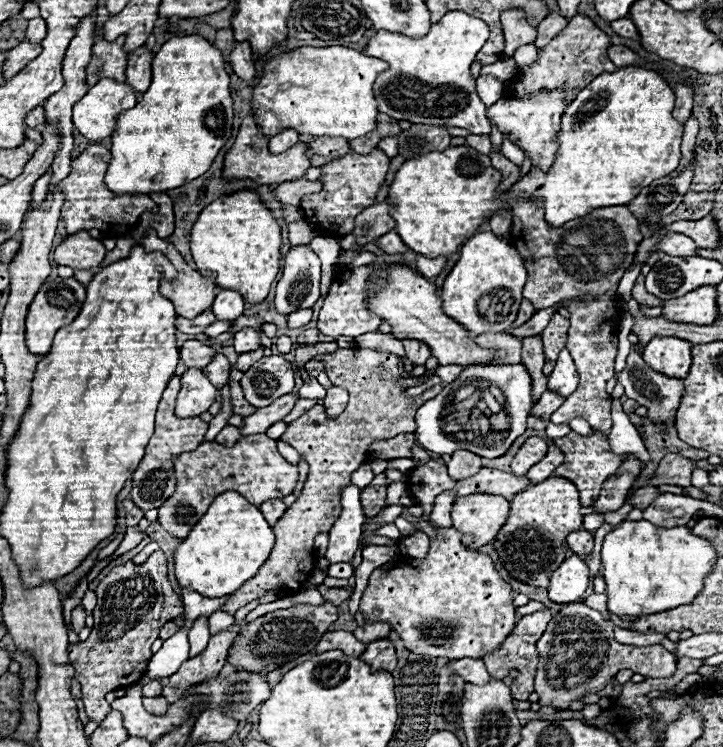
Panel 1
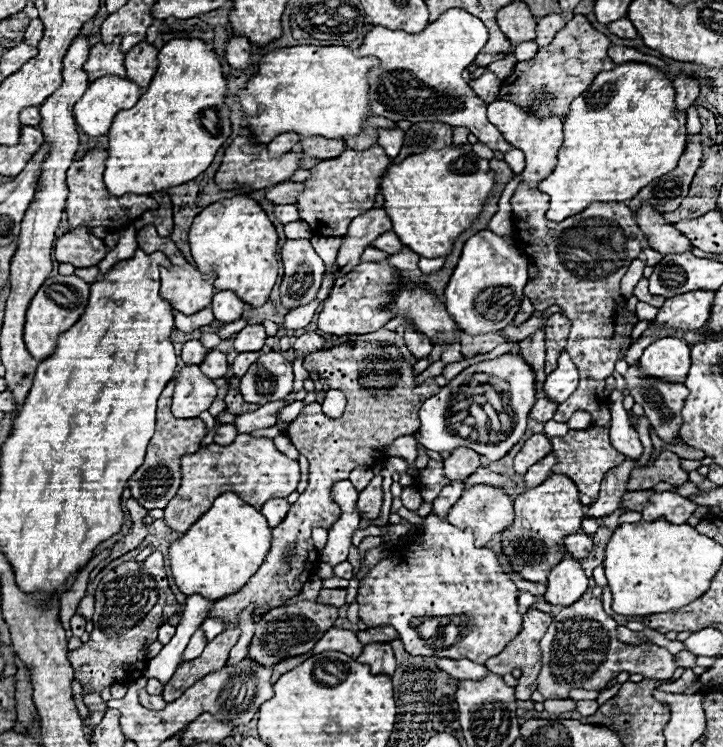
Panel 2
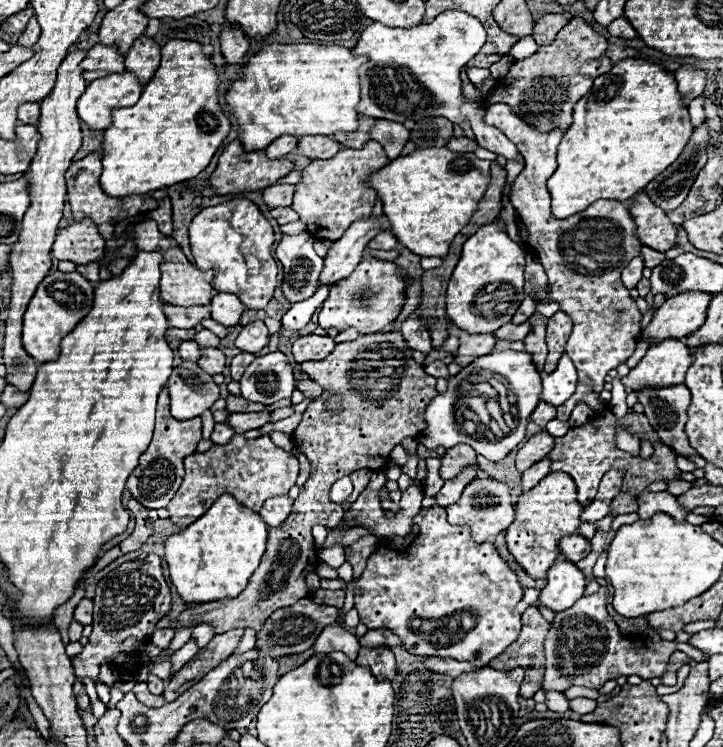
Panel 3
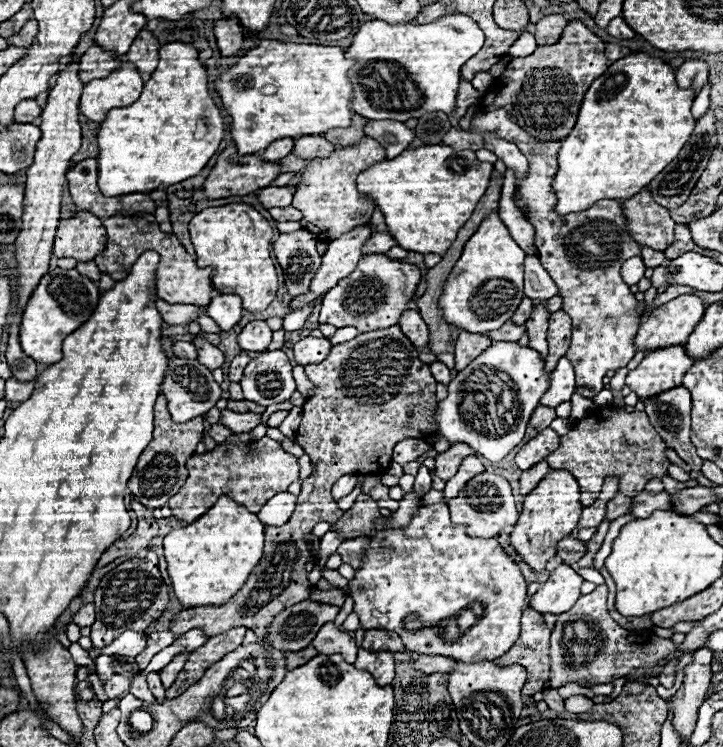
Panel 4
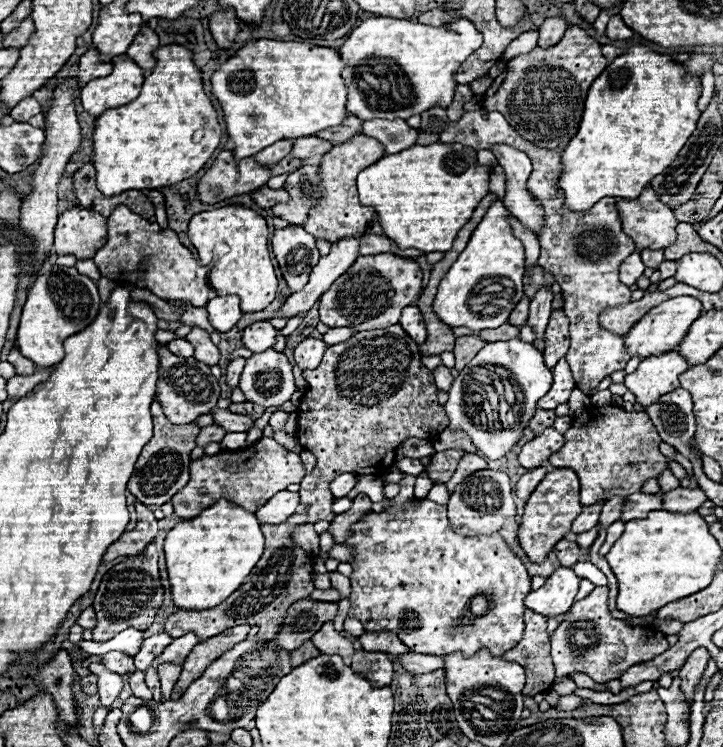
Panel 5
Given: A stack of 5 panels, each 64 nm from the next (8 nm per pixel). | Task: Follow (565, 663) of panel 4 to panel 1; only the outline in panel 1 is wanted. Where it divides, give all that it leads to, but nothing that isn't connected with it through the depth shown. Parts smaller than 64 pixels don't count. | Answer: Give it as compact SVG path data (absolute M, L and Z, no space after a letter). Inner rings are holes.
M582 602L568 604L550 620L546 632L536 644L540 660L534 676L534 688L540 694L540 706L568 710L578 698L602 690L604 684L620 670L632 670L644 678L668 678L674 674L676 660L664 646L654 644L638 648L618 644L612 628L612 622L604 622L596 610L584 606Z

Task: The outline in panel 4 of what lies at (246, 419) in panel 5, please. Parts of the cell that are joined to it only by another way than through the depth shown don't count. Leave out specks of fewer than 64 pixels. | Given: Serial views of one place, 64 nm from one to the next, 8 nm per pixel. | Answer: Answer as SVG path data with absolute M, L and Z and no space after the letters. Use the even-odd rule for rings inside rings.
M222 410L220 422L226 428L230 428L234 434L240 434L240 432L254 430L260 424L260 418L262 418L262 414L252 414L252 412L238 414L238 412L232 412L232 410Z

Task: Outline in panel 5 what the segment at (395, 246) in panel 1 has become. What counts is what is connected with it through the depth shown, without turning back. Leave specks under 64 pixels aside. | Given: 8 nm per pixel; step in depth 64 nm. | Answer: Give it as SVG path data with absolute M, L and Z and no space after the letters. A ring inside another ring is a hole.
M364 234L362 242L360 242L360 254L362 256L370 256L370 254L384 254L392 250L392 240L376 234Z

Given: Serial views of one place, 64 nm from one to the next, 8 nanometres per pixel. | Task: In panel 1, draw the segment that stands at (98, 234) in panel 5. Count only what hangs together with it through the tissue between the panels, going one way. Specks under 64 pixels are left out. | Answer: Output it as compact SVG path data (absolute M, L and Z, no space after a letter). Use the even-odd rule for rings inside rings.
M80 230L78 234L64 238L64 242L54 252L54 260L58 266L70 266L74 270L98 268L104 256L106 250L102 242L90 238L86 230Z

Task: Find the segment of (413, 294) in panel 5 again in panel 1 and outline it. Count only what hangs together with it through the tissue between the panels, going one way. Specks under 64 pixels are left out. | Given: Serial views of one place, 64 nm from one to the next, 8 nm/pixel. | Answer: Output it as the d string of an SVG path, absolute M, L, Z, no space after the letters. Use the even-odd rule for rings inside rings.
M362 266L362 268L348 270L340 278L334 280L334 284L330 286L328 296L324 298L324 306L322 306L320 318L318 318L318 330L322 334L338 340L340 336L356 338L356 336L362 336L366 332L376 332L378 330L378 326L382 324L382 320L376 314L370 314L370 310L364 304L366 280L370 276L372 276L372 268L370 266Z

